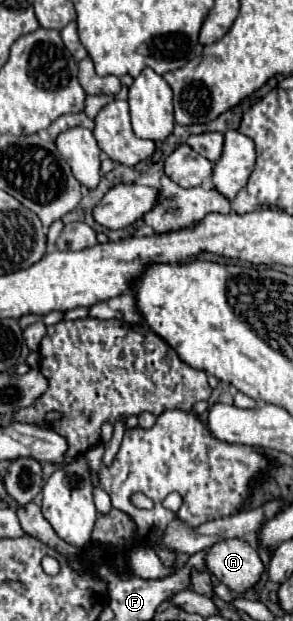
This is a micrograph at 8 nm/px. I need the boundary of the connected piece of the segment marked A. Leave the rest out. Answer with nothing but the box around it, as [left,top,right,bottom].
[206,539,264,593]

